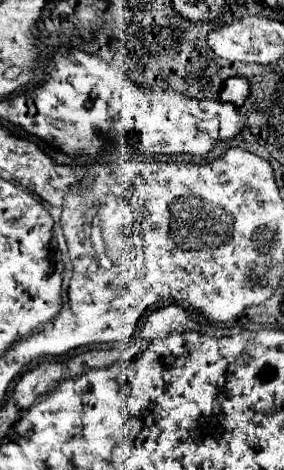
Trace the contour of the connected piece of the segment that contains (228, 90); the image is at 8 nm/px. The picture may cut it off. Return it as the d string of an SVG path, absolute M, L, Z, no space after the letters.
M230 77L224 81L220 99L228 101L236 107L242 107L244 101L248 99L248 95L250 95L250 83L244 77Z

